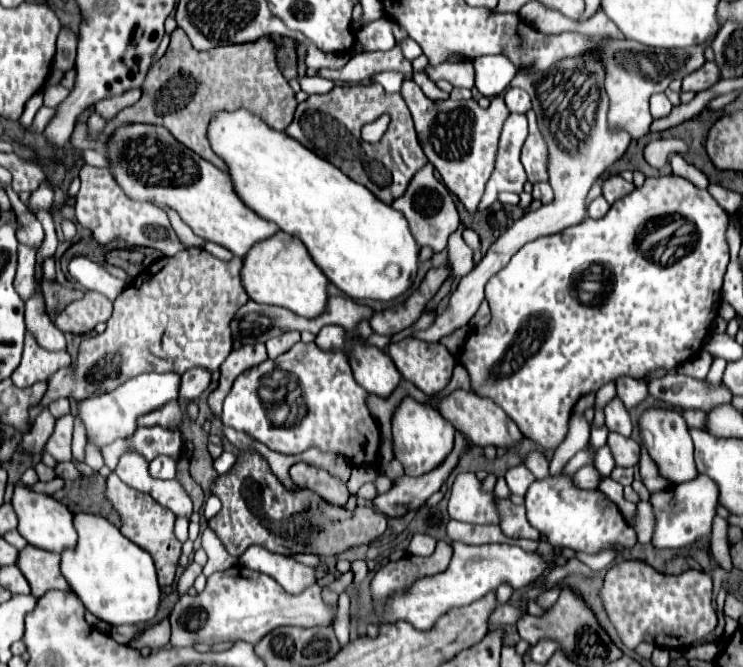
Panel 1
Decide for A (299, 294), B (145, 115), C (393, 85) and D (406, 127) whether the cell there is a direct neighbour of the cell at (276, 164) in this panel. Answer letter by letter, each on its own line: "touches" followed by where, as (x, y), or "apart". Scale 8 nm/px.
A: touches (308, 253)
B: touches (232, 111)
C: apart
D: touches (338, 168)

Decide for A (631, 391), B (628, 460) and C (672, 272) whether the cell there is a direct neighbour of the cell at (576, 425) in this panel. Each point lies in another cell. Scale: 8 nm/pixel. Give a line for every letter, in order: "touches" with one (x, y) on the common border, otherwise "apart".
A: apart
B: apart
C: touches (566, 433)

